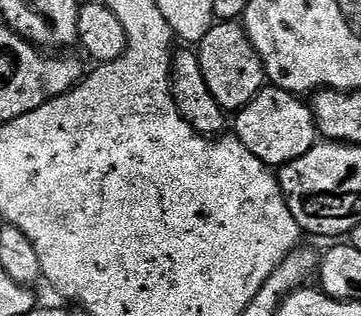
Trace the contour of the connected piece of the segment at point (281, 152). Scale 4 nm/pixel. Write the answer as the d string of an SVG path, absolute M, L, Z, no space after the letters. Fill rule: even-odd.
M273 85L263 86L262 90L252 97L252 101L248 101L248 105L241 107L233 116L233 134L242 142L244 149L252 153L252 157L260 157L260 161L264 161L271 169L281 169L286 164L296 161L296 157L304 157L304 153L308 153L308 149L312 149L320 139L318 127L314 124L314 114L311 108L307 104L305 107L302 102L303 100L293 91L285 91Z

